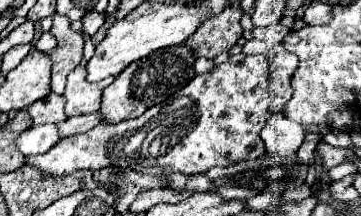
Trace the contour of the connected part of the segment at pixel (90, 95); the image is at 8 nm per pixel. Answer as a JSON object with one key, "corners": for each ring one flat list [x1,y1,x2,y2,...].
{"corners":[[78,65,74,71,70,71,68,81,66,81,66,115,68,117,78,117,78,115,88,115,100,109,100,97,102,91,114,81,114,77,106,77,98,83,86,81,86,69]]}

